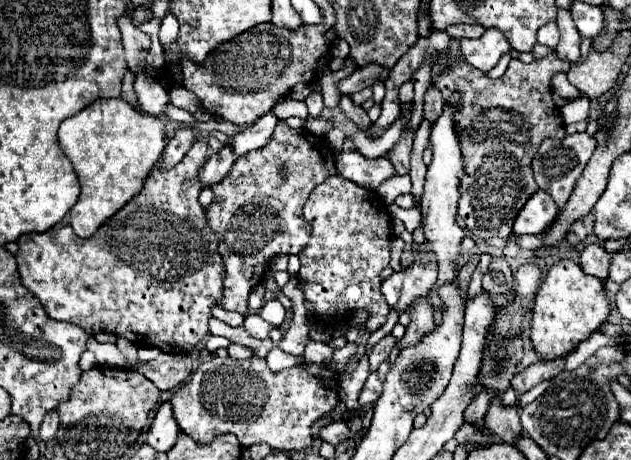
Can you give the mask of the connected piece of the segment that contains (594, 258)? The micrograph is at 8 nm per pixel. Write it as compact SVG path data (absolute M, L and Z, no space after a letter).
M590 244L580 252L580 266L586 274L606 280L612 256L600 244Z

